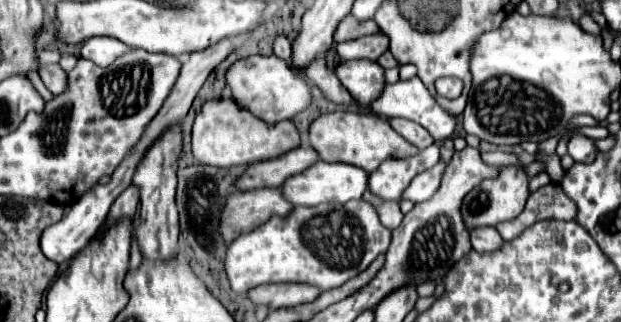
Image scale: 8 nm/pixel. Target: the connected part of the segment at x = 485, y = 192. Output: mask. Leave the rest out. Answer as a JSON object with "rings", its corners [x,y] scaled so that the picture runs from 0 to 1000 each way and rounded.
{"rings":[[[813,519],[813,531],[807,531],[804,556],[781,562],[771,581],[765,581],[762,593],[755,593],[755,606],[749,606],[746,643],[742,643],[746,693],[755,717],[771,711],[771,705],[800,705],[800,693],[829,680],[842,655],[849,612],[852,612],[852,562],[849,562],[849,543],[842,537],[842,525]]]}

